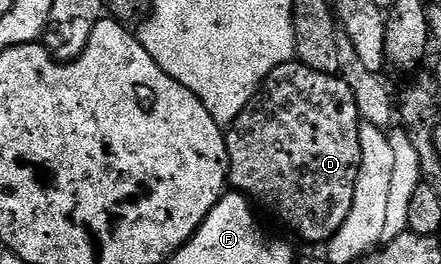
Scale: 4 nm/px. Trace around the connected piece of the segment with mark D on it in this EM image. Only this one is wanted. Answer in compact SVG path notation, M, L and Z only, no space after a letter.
M301 62L282 64L272 74L266 76L258 93L244 106L244 110L229 125L226 132L226 158L228 161L228 184L235 192L242 193L255 205L263 204L282 224L287 224L296 235L310 244L325 245L344 226L344 218L352 210L352 198L356 198L356 178L360 174L360 130L362 124L356 106L356 98L352 98L352 90L342 80L341 75L329 76L320 74L320 70L312 70Z

